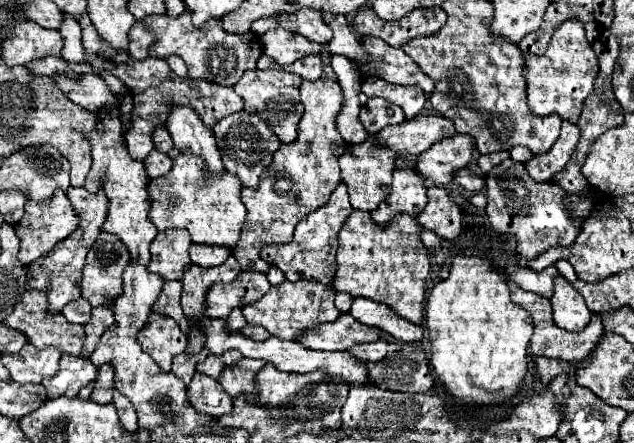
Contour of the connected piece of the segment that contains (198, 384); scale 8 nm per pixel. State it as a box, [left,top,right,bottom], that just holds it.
[188,372,232,418]

